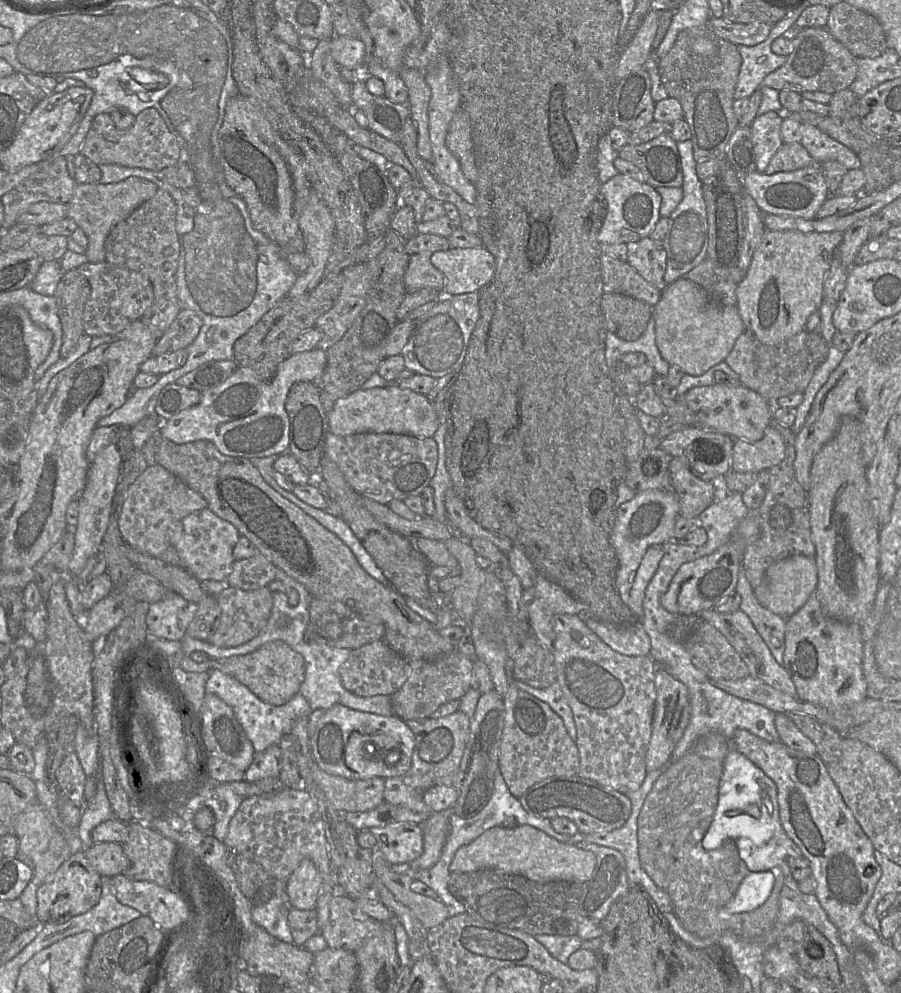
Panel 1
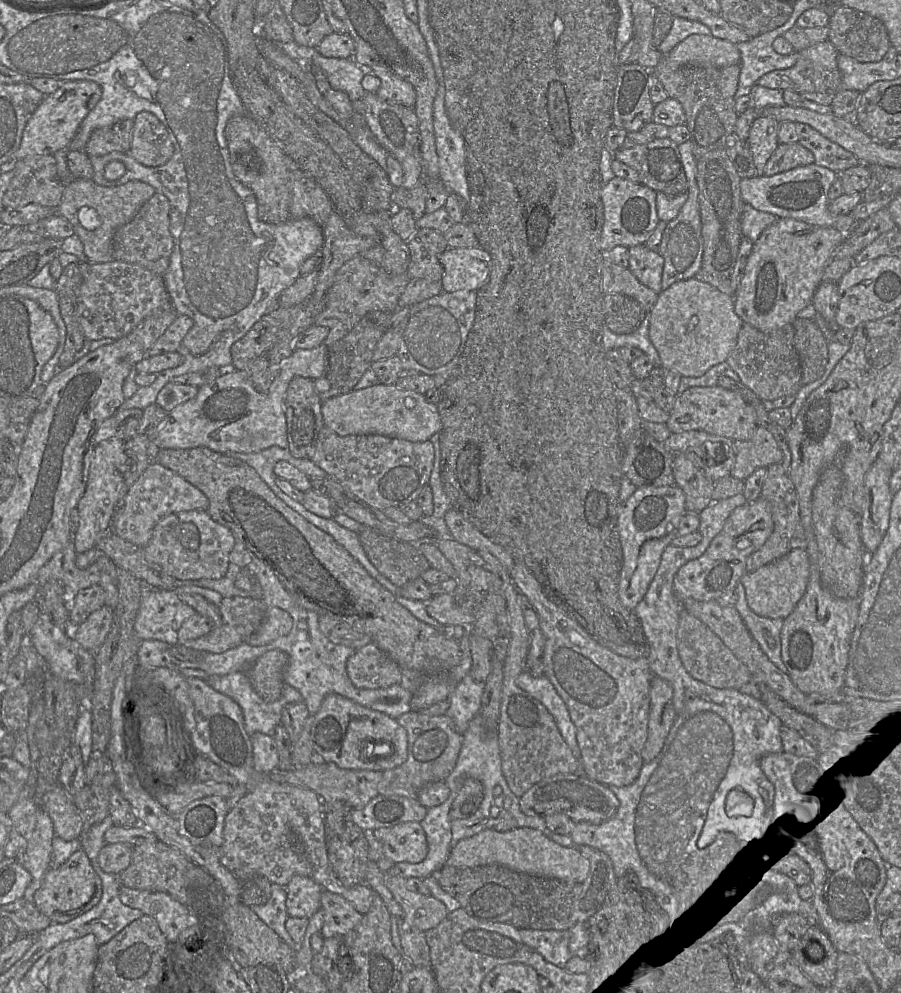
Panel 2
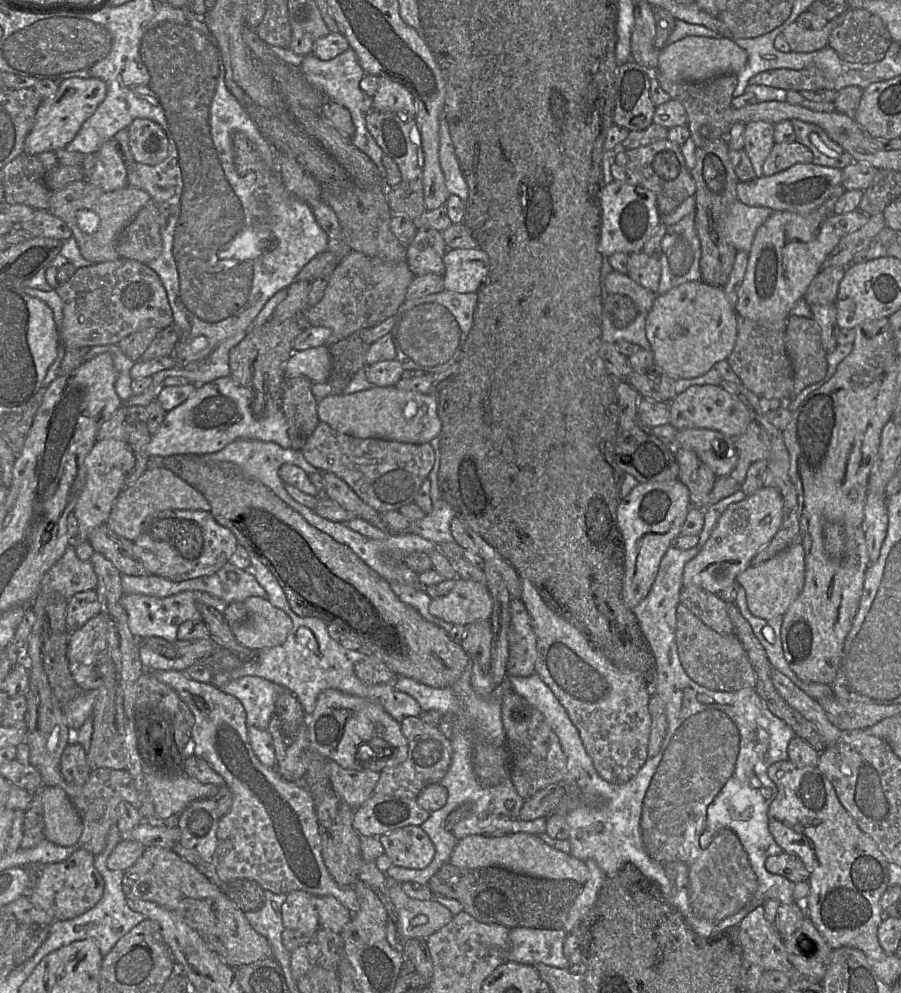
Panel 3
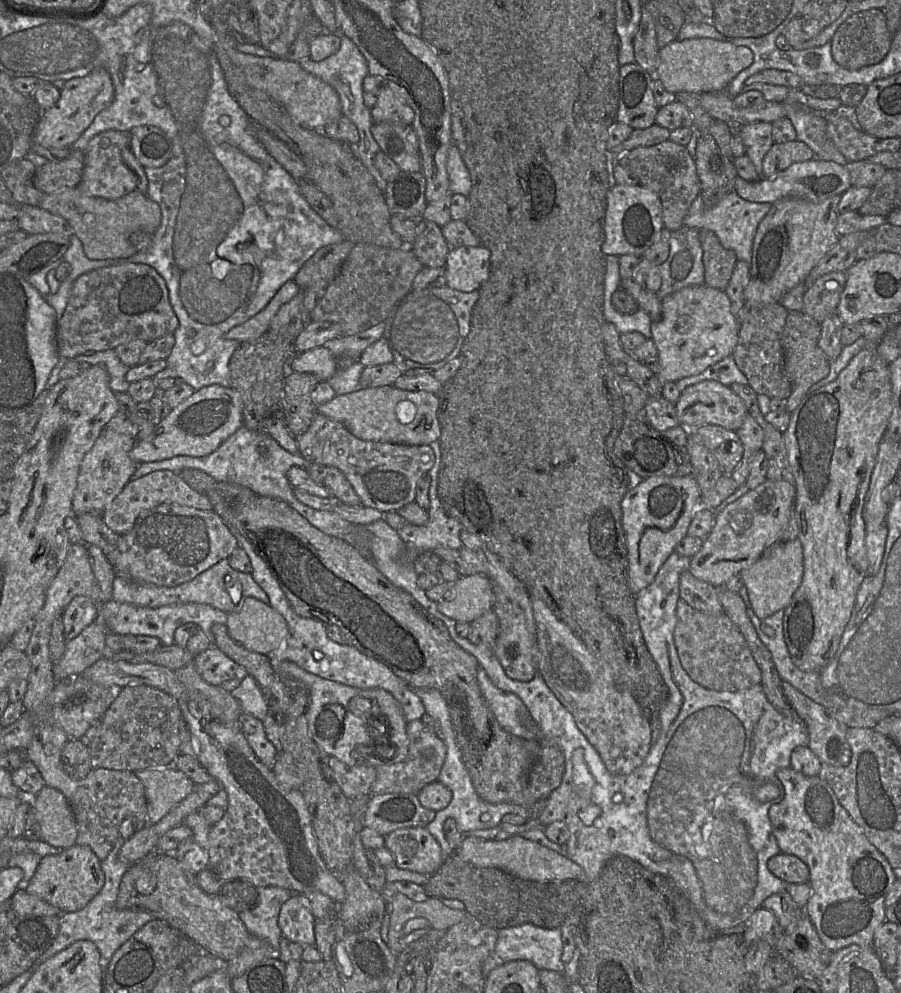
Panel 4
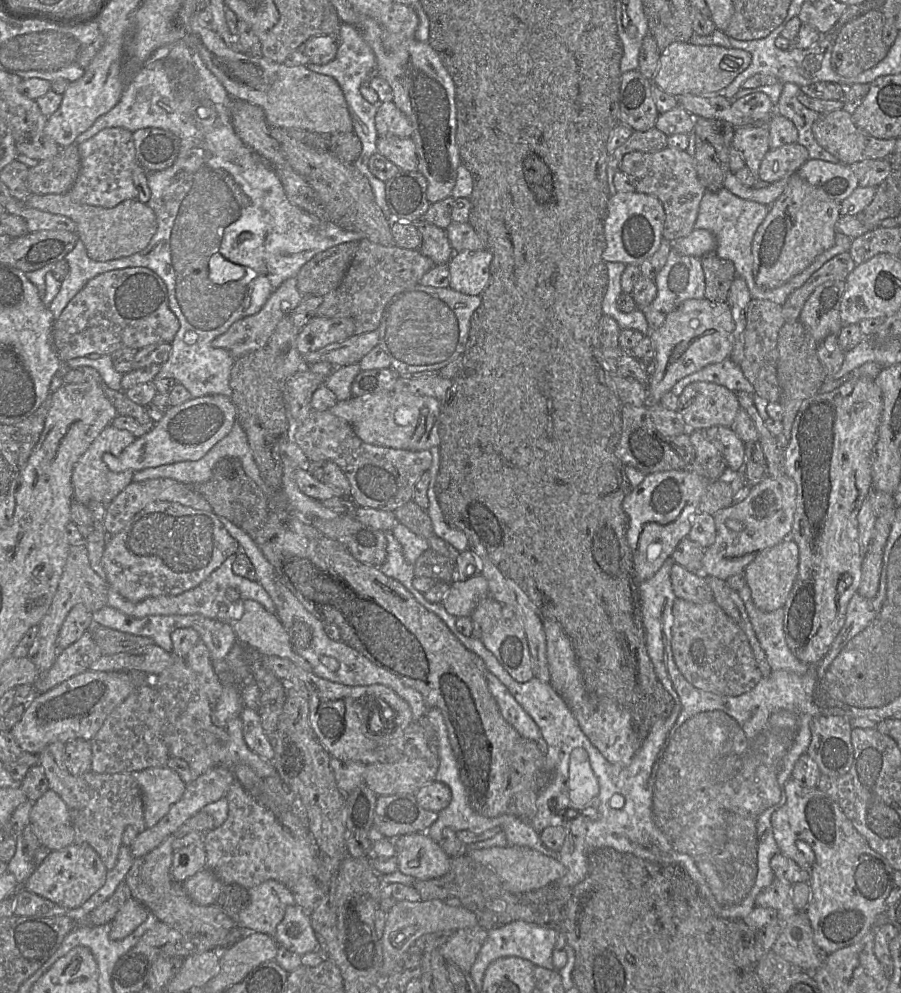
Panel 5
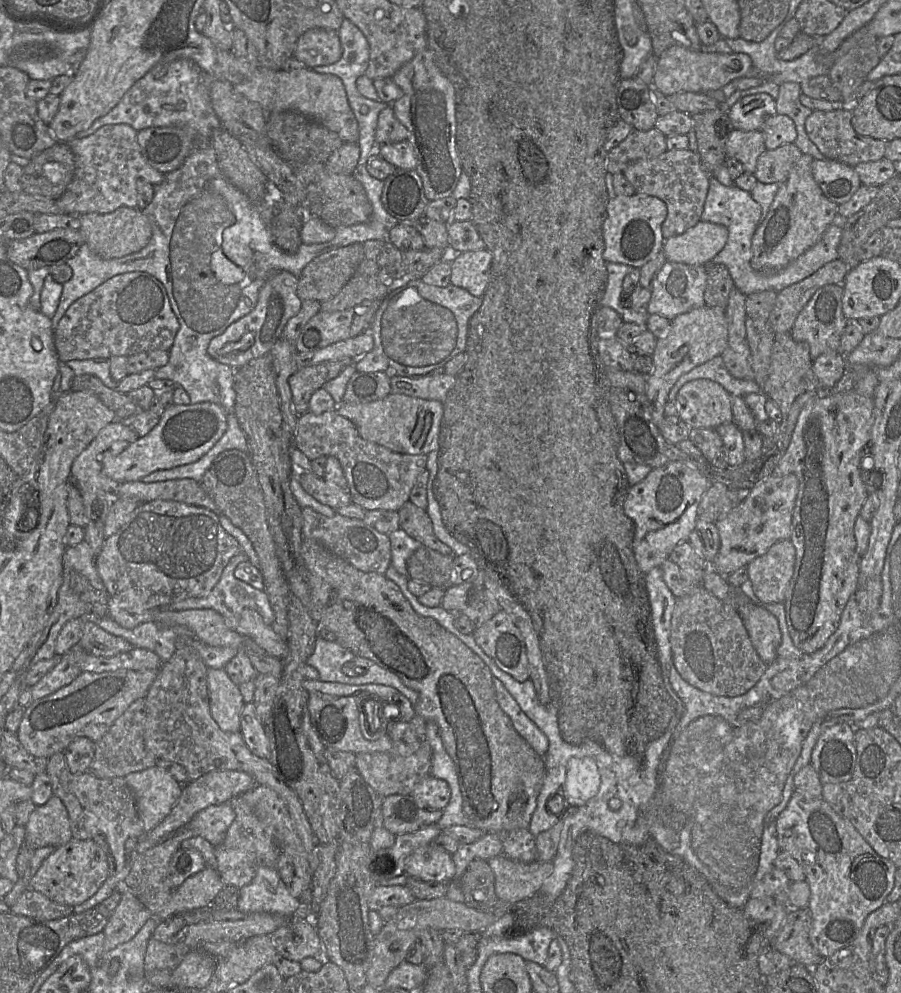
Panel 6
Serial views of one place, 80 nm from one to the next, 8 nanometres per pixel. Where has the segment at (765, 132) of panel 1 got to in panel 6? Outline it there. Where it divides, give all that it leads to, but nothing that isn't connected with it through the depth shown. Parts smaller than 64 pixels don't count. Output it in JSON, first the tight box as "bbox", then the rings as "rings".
{"bbox":[725,130,765,174],"rings":[[[732,130],[725,146],[727,158],[736,158],[743,164],[745,172],[753,174],[759,156],[765,151],[765,139],[762,130]]]}

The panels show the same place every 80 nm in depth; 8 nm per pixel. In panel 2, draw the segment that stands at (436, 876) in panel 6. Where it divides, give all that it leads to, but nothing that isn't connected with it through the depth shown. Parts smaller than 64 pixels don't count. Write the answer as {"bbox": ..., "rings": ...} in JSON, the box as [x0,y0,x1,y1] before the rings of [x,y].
{"bbox":[372,822,428,863],"rings":[[[404,822],[372,831],[382,844],[383,856],[396,863],[422,862],[428,854],[426,834],[419,822]]]}

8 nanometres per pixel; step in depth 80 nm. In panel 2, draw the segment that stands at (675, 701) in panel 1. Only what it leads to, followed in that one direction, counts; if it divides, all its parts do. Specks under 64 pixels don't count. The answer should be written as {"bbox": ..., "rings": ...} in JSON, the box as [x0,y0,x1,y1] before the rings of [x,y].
{"bbox":[642,676,676,763],"rings":[[[658,676],[652,677],[648,738],[642,751],[644,763],[651,762],[659,755],[674,724],[676,711],[673,693],[670,682]]]}

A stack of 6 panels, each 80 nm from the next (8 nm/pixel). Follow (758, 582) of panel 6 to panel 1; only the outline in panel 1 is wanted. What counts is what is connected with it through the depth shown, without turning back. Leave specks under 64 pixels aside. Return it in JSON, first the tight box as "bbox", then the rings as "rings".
{"bbox":[754,555,818,619],"rings":[[[792,555],[770,565],[762,583],[754,589],[758,602],[773,613],[787,619],[800,610],[815,595],[818,569],[815,557]]]}

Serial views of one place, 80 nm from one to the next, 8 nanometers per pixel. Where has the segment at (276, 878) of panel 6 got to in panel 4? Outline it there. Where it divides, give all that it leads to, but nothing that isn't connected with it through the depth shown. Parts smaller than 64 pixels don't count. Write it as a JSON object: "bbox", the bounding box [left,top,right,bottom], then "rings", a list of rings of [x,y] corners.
{"bbox":[238,886,293,958],"rings":[[[276,886],[257,887],[257,892],[259,895],[257,905],[251,910],[238,913],[238,915],[252,936],[269,943],[273,950],[272,958],[278,958],[280,940],[282,938],[282,933],[278,925],[279,914],[282,905],[289,900],[293,893],[287,889]]]}

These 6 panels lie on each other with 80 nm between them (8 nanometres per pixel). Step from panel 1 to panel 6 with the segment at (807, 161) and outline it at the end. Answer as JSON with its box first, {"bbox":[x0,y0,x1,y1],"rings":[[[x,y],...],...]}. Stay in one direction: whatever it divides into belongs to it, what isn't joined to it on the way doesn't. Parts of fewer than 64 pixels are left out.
{"bbox":[753,143,803,184],"rings":[[[787,143],[774,150],[765,150],[758,158],[753,173],[757,181],[765,184],[785,182],[803,153],[794,143]]]}

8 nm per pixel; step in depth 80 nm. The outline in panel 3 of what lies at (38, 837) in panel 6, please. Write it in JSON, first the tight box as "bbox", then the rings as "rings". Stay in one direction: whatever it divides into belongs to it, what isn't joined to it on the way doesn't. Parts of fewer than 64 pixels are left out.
{"bbox":[40,786,83,847],"rings":[[[43,786],[40,796],[44,838],[62,847],[77,845],[83,823],[66,792],[60,787]]]}

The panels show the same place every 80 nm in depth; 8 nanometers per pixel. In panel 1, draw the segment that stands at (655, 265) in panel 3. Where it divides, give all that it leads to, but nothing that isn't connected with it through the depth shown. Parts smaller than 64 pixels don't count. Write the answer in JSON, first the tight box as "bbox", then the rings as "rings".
{"bbox":[627,236,667,291],"rings":[[[649,236],[627,244],[627,262],[648,282],[660,291],[666,288],[664,274],[667,255],[662,241]]]}

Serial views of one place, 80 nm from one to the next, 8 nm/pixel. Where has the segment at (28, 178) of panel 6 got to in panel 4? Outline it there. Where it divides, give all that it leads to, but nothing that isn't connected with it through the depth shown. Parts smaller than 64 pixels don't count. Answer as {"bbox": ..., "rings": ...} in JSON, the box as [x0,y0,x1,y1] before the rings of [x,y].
{"bbox":[33,149,84,194],"rings":[[[70,149],[67,158],[61,161],[48,161],[36,167],[33,184],[43,194],[77,187],[82,178],[84,164],[84,151]]]}

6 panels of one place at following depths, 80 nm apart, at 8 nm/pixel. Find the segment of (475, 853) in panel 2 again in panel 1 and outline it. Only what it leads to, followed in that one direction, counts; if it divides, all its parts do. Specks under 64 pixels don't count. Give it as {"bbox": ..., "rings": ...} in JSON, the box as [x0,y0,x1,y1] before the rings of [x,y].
{"bbox":[449,824,596,882],"rings":[[[522,824],[508,828],[496,826],[486,830],[471,843],[461,846],[449,866],[450,872],[473,872],[490,868],[522,875],[530,880],[586,882],[594,872],[596,856],[578,847],[549,836],[531,825]]]}

